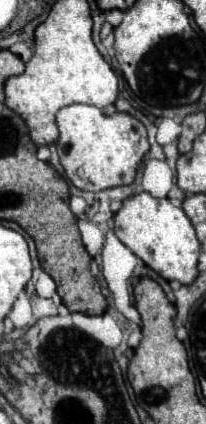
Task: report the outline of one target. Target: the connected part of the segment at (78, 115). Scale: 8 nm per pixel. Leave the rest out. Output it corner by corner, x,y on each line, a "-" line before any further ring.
71,104
57,112
59,140
57,152
67,178
79,188
99,192
113,186
131,184
137,166
149,150
145,126
131,114
117,112
115,106
105,110
89,104

